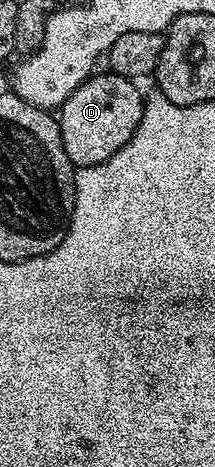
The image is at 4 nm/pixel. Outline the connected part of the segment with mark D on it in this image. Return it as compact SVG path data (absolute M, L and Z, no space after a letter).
M111 73L100 74L89 75L58 108L62 145L73 168L98 165L114 157L114 153L118 153L118 149L122 149L122 145L134 137L134 129L138 129L144 116L145 96L140 95L136 88L139 86L133 80Z

